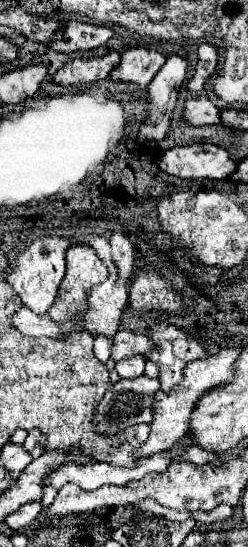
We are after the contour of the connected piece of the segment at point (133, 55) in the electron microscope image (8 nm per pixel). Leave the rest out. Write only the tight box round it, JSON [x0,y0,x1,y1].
[110,47,166,87]

